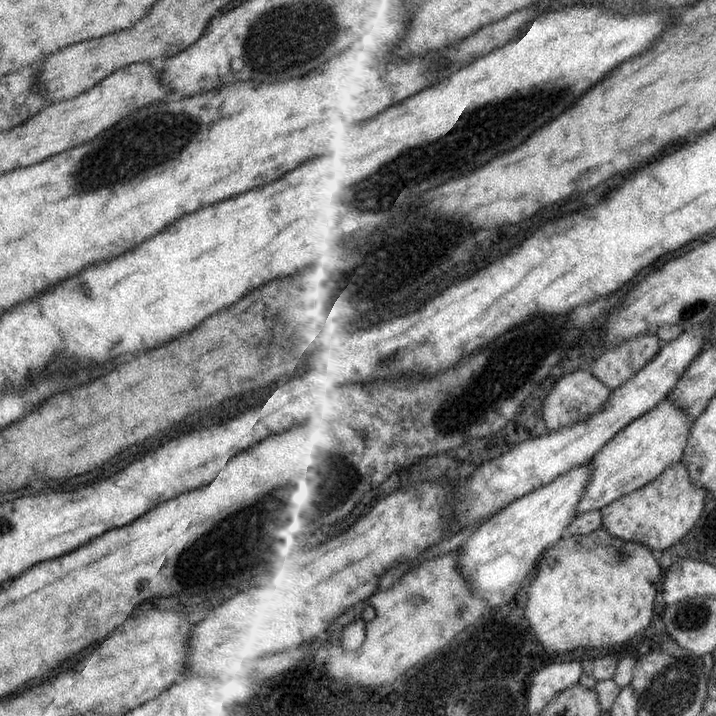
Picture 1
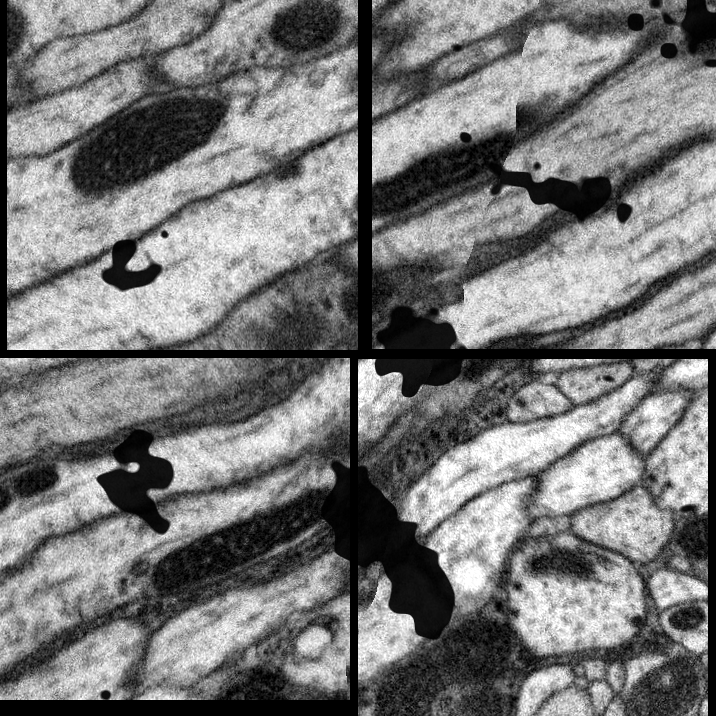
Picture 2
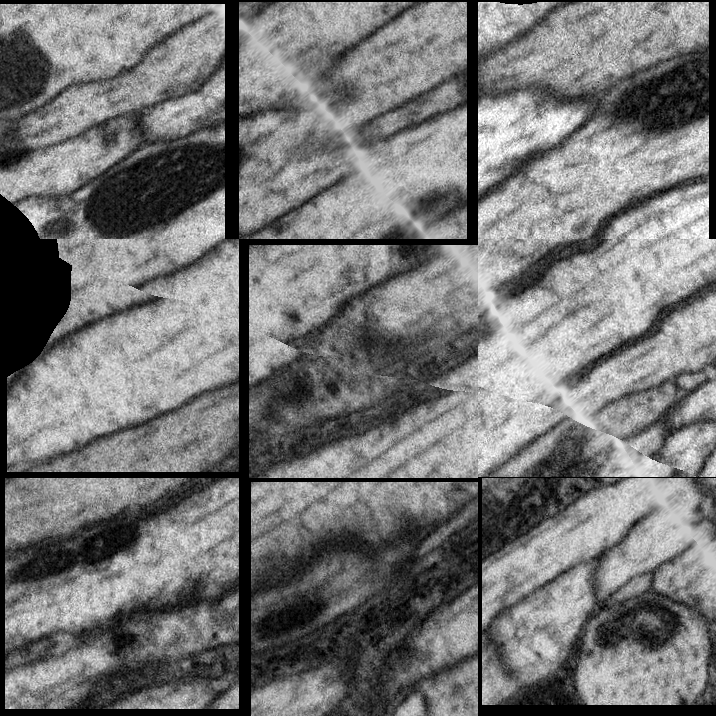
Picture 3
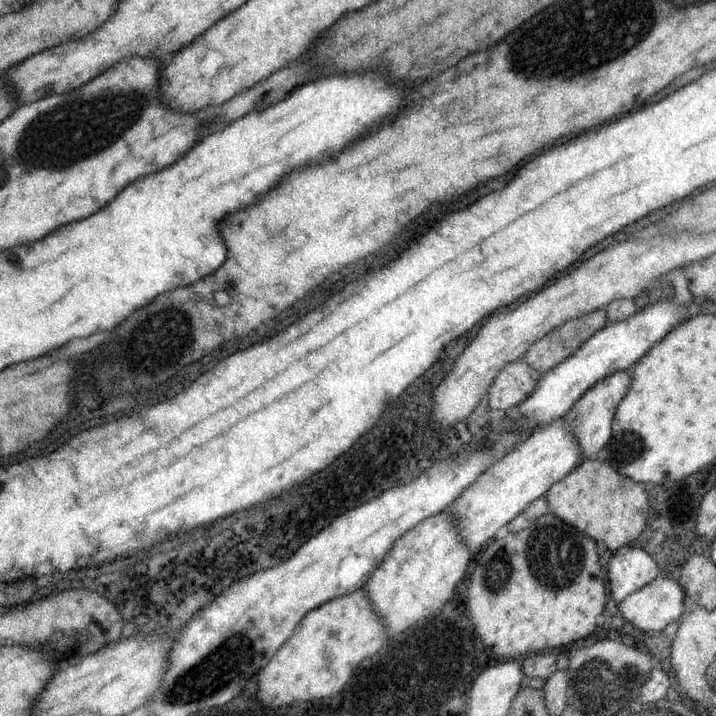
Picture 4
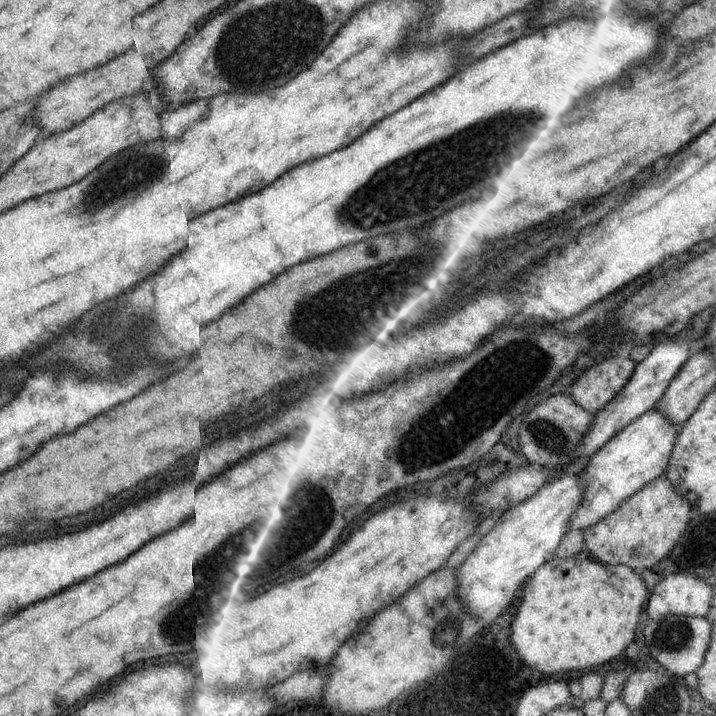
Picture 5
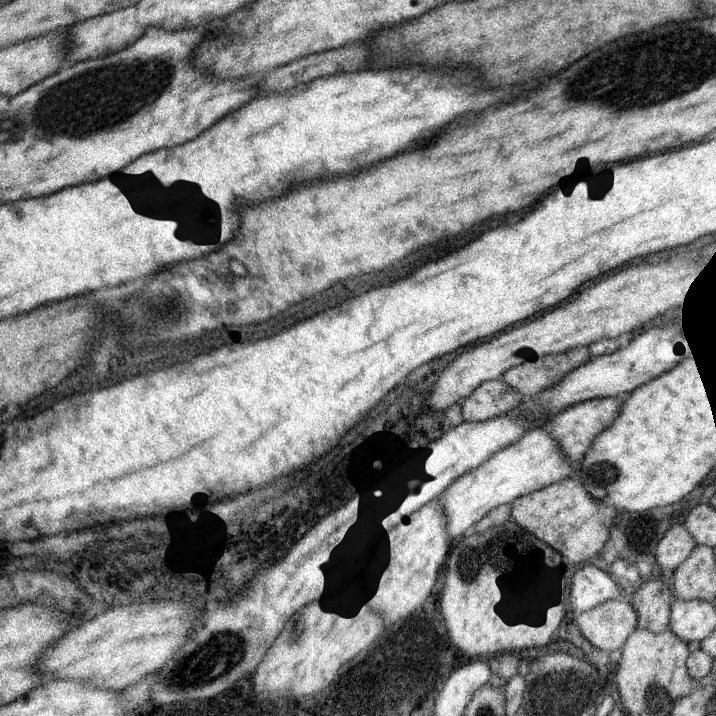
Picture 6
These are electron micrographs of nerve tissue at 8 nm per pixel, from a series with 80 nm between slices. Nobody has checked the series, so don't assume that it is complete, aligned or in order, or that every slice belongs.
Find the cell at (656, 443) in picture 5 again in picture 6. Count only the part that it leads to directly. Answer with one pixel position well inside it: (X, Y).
(536, 462)

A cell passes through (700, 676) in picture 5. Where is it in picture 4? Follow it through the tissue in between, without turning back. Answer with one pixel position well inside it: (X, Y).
(708, 653)

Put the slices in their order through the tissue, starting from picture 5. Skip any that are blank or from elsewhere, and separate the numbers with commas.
5, 1, 2, 3, 6, 4

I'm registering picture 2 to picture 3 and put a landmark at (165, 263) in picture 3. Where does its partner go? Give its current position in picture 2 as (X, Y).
(126, 231)

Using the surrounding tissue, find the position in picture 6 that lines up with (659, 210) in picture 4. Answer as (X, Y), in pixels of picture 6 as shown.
(661, 253)

